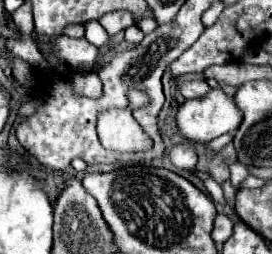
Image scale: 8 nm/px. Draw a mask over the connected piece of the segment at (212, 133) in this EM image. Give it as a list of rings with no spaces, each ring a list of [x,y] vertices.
[[[212,88],[206,96],[186,100],[176,114],[176,124],[182,136],[192,142],[210,142],[226,132],[238,130],[242,112],[232,96],[222,88]]]

